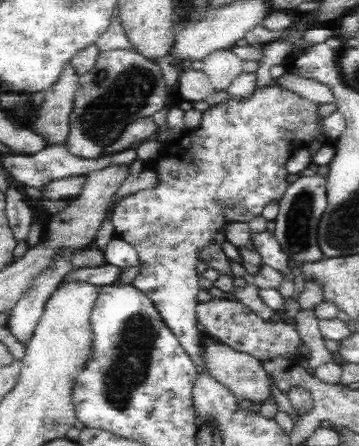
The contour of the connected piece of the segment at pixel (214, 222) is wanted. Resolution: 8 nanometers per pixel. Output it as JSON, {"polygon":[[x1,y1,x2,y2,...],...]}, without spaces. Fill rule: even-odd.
{"polygon":[[277,85,268,91,256,88,250,101,238,102,230,97,227,103,204,111,203,122,198,130,184,133,178,140,169,141,161,158,150,163,159,175,159,185,124,197,112,213,114,235,134,246,140,260,145,263,144,271,134,279,133,286,152,300,200,372,204,372,204,369,199,361,201,336,196,328,195,307,201,288,195,269,198,263,195,253,210,240,214,240,218,229,224,230,225,225,232,222,247,223,253,215,260,215,264,205,272,198,282,197,285,185,288,184,285,163,290,155,301,147,308,147,314,137,326,144,324,133,316,132,316,111,316,105]]}

